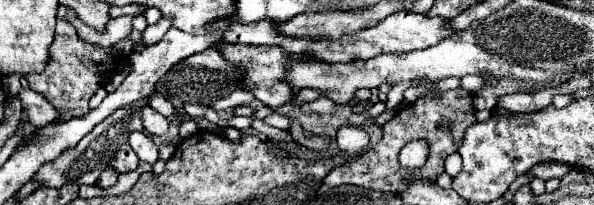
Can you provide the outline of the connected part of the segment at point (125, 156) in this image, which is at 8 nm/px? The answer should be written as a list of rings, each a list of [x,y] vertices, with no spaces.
[[[123,146],[109,164],[111,164],[115,170],[119,170],[119,174],[125,174],[125,172],[137,170],[139,158],[137,158],[137,154],[131,150],[131,146]]]

